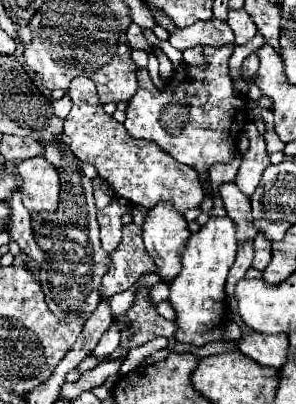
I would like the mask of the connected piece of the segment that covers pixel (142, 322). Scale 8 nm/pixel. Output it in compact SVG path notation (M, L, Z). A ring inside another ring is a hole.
M140 290L136 296L136 304L122 316L116 318L116 324L120 326L120 346L130 350L136 346L146 344L148 340L156 336L172 338L176 332L176 324L160 318L156 314L156 308L148 306L148 292Z

